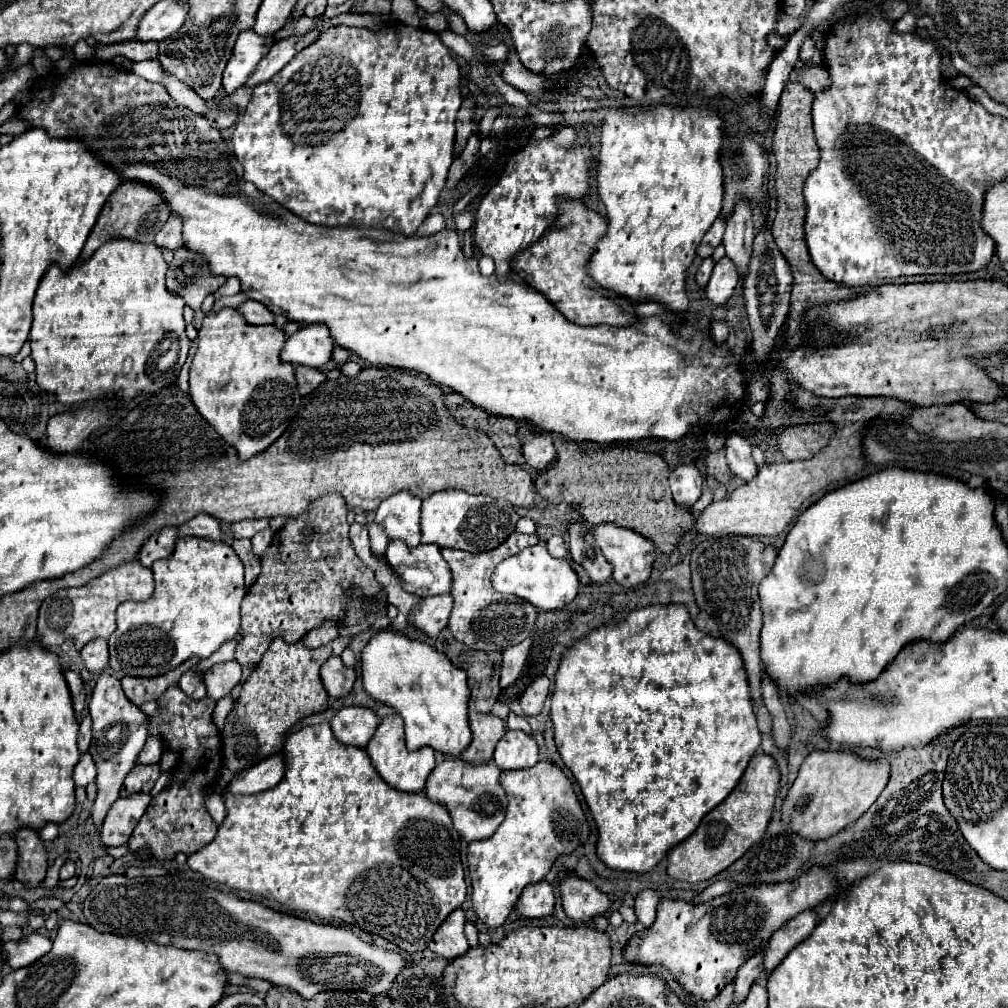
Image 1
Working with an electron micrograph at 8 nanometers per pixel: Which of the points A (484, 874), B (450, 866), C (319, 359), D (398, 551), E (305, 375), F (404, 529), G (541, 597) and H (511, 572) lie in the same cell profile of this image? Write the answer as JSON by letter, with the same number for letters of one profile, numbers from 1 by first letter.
{"A":1,"B":2,"C":3,"D":4,"E":5,"F":6,"G":7,"H":7}

